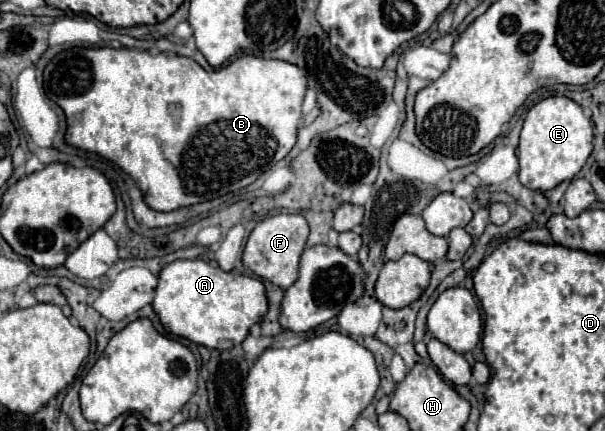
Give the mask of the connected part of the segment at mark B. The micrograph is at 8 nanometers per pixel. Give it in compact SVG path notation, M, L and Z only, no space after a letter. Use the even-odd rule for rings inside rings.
M73 47L67 49L59 55L55 55L49 65L43 71L43 87L47 97L57 103L67 119L67 131L65 131L65 143L83 151L91 151L97 153L109 161L113 161L115 165L119 165L127 175L133 177L133 181L137 183L137 187L143 193L145 203L155 209L155 211L175 211L181 207L189 207L189 205L197 205L203 201L211 201L217 197L223 197L227 193L239 191L247 185L251 185L263 171L267 171L273 163L281 161L291 147L297 141L297 129L301 123L301 103L307 91L307 79L303 69L299 69L297 65L285 63L285 61L277 61L277 59L263 59L263 57L253 57L253 55L241 55L235 61L231 61L227 67L215 69L215 71L205 71L201 65L197 65L193 59L189 57L167 57L165 53L157 53L157 55L149 55L147 51L137 51L137 49L111 49L111 47L89 47L89 49L81 49L81 47Z

